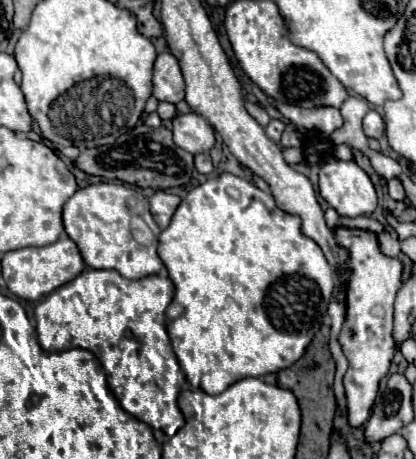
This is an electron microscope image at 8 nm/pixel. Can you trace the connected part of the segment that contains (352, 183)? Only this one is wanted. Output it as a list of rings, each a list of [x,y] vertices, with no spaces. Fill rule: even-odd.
[[[330,160],[320,166],[320,196],[336,208],[340,216],[372,214],[376,210],[376,190],[368,174],[356,162]]]

